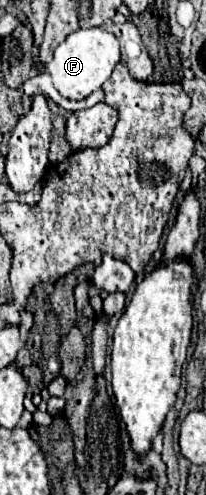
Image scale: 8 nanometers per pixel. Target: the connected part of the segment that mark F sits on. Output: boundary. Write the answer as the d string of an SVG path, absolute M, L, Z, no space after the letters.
M103 27L95 29L79 29L71 33L53 53L53 61L47 65L47 71L53 79L55 89L71 99L81 101L89 97L93 91L101 89L103 83L111 77L113 67L119 63L119 41L113 33L105 31Z

